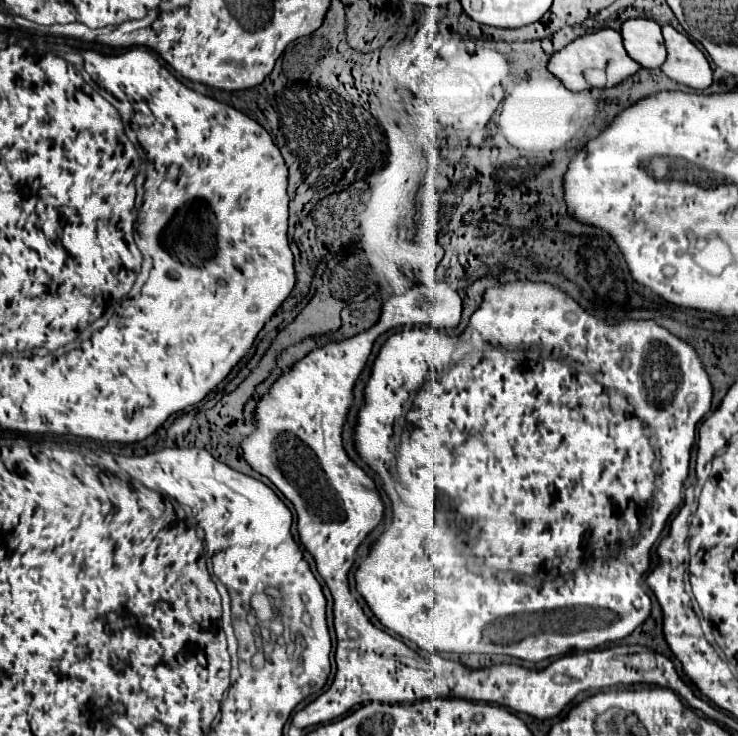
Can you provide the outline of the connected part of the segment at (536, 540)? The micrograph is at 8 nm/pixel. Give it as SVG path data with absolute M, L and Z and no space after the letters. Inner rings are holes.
M517 280L498 283L487 289L483 295L483 303L471 316L471 325L468 325L459 336L448 334L447 337L439 333L435 327L413 327L391 335L373 363L373 373L365 391L367 405L359 411L357 417L355 447L367 461L367 465L371 465L381 475L383 488L392 506L393 523L381 537L372 542L368 541L370 546L361 547L356 562L355 579L359 593L363 595L375 617L387 629L413 641L417 647L429 653L501 653L537 663L549 657L565 655L569 651L597 649L607 641L615 641L629 635L649 617L651 599L647 595L643 575L649 569L651 547L655 547L665 527L665 521L681 503L681 487L689 473L689 451L695 441L695 425L711 409L711 383L701 365L699 355L691 345L671 335L653 321L623 321L619 325L605 323L589 315L569 295L555 289L552 284ZM611 393L621 395L623 405L613 405L615 399L611 397ZM435 497L437 513L465 517L465 521L461 521L459 525L453 525L453 517L447 517L447 521L451 521L451 531L455 527L455 533L465 533L465 543L457 539L457 543L451 545L445 543L445 539L437 539L437 523L433 523ZM465 547L477 547L471 551L471 561L465 553Z

